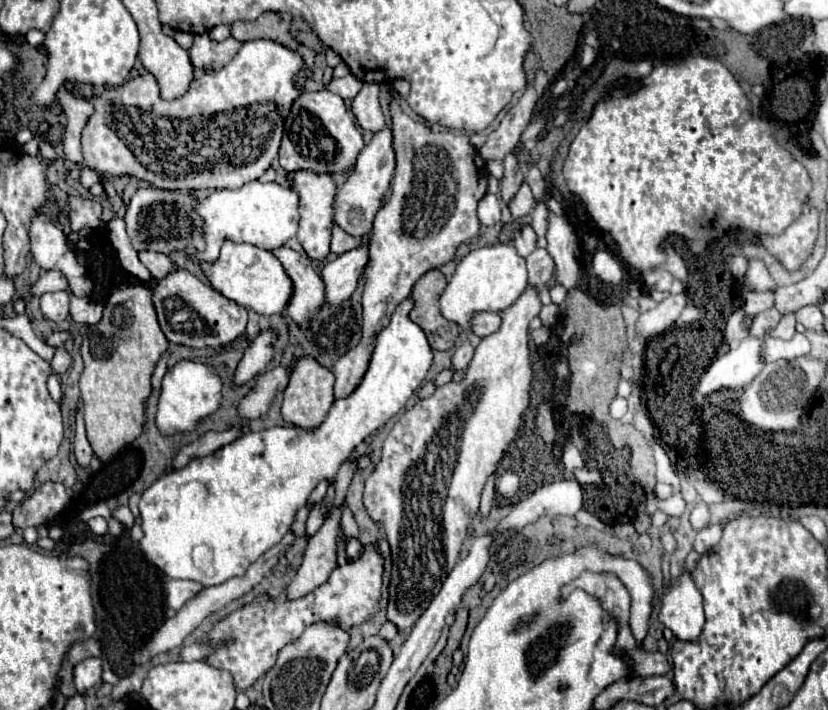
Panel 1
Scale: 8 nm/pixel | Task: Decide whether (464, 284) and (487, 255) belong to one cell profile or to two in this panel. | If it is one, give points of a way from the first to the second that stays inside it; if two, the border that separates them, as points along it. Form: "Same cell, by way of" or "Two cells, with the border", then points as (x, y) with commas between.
Same cell, by way of (480, 273)

